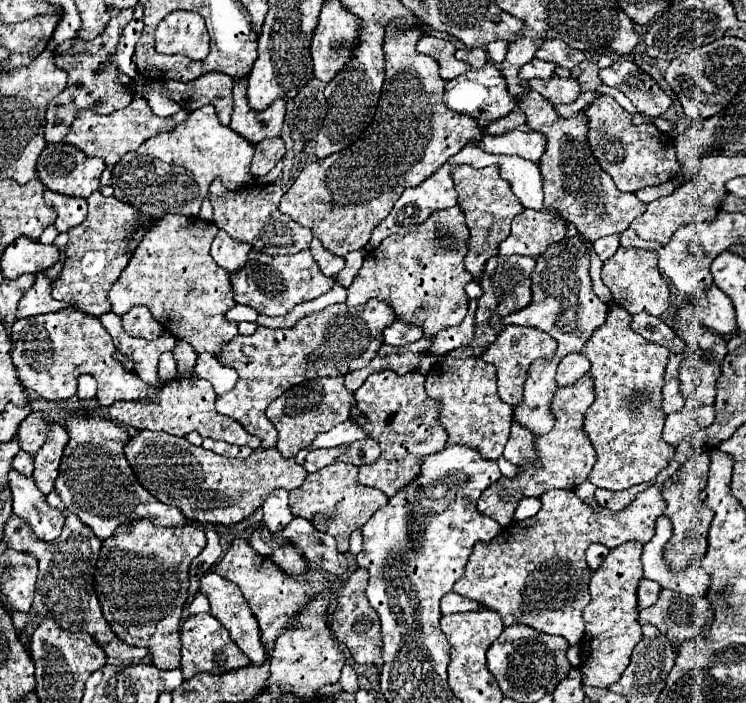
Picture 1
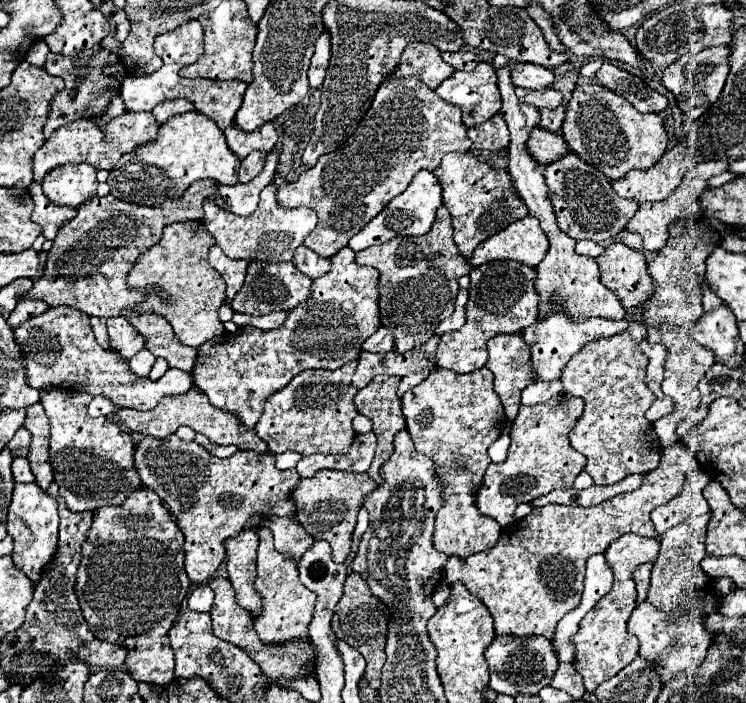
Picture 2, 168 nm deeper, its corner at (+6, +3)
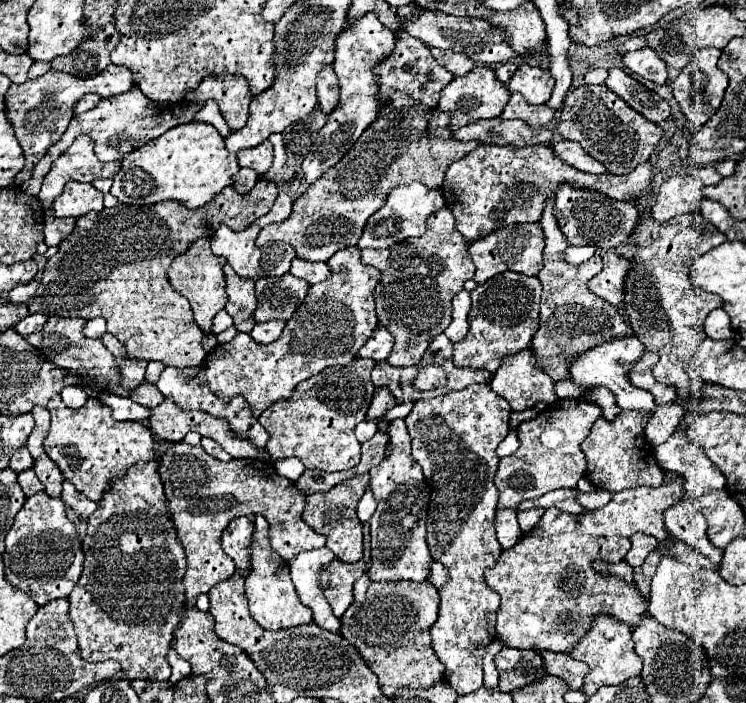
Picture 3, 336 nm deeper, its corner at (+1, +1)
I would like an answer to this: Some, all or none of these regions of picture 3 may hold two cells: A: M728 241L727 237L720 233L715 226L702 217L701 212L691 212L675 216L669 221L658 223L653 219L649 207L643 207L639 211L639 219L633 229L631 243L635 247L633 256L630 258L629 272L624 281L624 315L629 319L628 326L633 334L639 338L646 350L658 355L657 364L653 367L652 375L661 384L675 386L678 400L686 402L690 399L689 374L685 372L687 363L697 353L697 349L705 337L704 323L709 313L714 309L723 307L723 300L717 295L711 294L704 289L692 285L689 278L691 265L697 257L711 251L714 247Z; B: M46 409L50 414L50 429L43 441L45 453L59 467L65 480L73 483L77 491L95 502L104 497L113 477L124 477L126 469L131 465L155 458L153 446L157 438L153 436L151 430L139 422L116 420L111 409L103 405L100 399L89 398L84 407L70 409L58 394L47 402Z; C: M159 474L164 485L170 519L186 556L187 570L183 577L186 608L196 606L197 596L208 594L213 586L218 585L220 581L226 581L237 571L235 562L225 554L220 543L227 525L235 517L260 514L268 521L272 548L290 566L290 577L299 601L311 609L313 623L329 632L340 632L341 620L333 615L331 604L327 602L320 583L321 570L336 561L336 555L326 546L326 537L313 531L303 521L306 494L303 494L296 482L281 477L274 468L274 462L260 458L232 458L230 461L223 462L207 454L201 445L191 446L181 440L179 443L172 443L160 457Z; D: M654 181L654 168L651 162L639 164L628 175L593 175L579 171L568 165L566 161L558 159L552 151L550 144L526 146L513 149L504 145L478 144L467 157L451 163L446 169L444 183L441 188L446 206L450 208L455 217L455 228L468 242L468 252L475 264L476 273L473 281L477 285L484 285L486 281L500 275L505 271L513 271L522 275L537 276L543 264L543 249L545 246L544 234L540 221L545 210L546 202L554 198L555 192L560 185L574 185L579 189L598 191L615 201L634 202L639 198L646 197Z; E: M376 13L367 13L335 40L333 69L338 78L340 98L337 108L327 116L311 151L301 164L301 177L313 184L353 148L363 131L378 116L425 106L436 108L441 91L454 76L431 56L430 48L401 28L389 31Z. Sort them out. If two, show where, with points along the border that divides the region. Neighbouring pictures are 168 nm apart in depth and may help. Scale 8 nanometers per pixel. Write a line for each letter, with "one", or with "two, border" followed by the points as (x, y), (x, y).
A: one
B: one
C: two, border (325, 546), (299, 552), (289, 564)
D: two, border (539, 222), (523, 222), (501, 226), (489, 234), (484, 234), (468, 243)
E: two, border (396, 31), (392, 50), (374, 70), (376, 97), (379, 101), (377, 116)

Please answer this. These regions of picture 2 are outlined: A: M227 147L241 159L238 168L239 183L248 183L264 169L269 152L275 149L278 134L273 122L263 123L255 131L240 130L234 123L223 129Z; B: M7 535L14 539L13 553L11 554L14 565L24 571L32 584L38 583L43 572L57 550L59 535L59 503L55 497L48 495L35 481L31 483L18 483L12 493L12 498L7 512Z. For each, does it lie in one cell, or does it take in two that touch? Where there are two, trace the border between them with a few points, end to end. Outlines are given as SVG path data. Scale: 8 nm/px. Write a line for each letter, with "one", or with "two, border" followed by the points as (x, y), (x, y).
A: two, border (268, 152), (258, 149), (252, 150), (241, 159)
B: one

